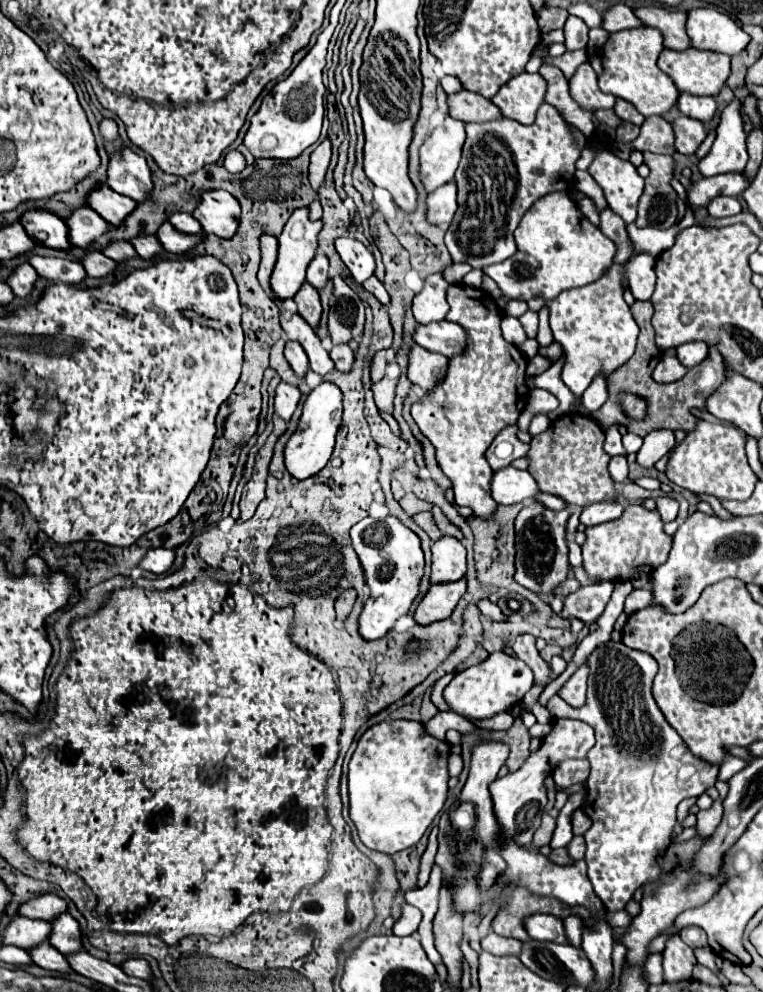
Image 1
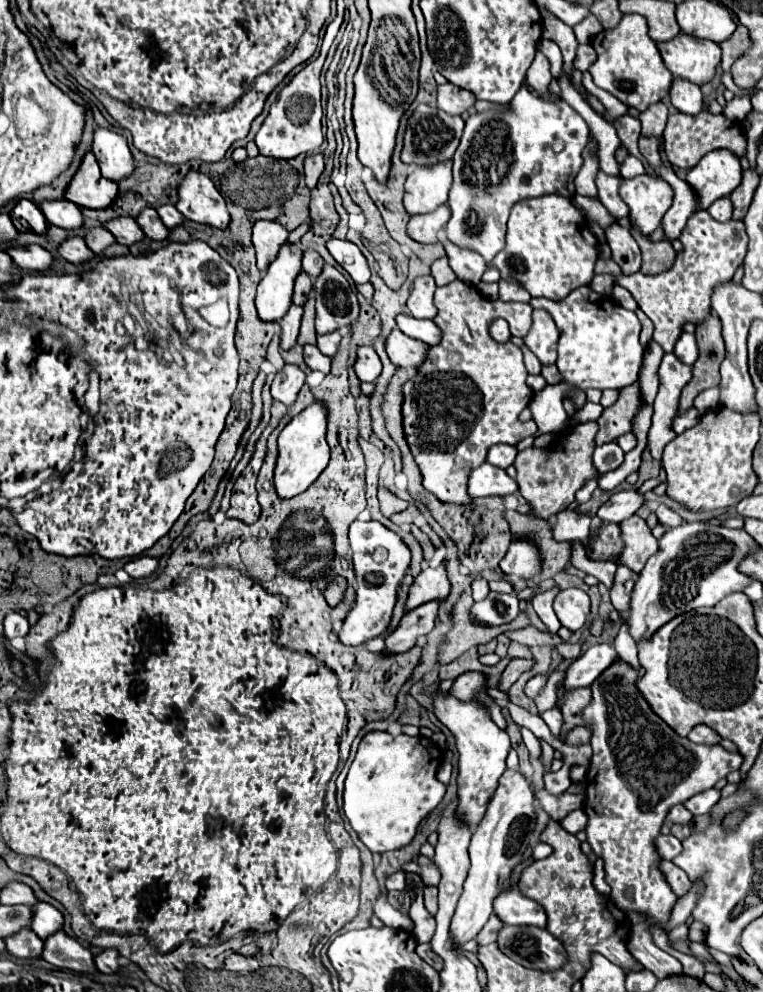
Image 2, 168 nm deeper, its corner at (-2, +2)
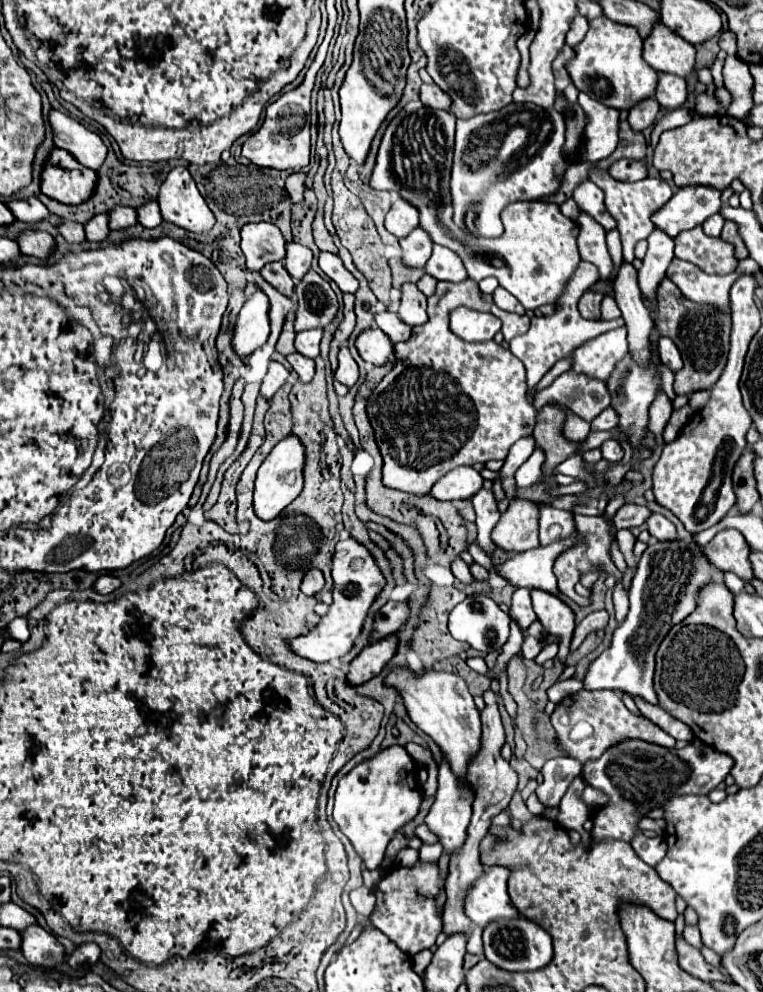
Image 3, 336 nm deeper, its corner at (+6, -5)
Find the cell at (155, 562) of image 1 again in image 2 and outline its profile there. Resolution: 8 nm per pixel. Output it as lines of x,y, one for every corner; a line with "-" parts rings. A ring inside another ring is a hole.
138,556
134,560
130,560
124,570
132,576
132,578
146,578
152,576
158,568
158,560
160,558
152,558
152,556

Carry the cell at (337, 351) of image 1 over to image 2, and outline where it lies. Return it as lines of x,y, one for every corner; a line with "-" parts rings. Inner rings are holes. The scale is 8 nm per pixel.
332,332
332,334
324,334
324,336
318,336
318,348
320,352
324,352
326,356
336,356
338,348
340,348
340,332

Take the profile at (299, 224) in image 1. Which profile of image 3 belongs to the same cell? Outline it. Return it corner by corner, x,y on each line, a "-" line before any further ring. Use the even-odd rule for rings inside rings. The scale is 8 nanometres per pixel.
256,291
240,309
234,321
232,337
232,349
238,357
248,357
266,343
270,333
266,307
268,307
266,295
262,295
262,291

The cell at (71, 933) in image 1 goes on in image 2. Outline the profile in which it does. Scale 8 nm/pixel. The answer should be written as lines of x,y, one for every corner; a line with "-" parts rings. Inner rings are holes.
36,904
34,906
34,924
30,926
42,940
46,940
48,936
52,936
54,932
64,928
64,914
50,906
50,904

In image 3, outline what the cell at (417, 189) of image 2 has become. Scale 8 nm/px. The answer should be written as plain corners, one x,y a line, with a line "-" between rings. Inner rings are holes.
396,197
388,215
386,215
386,229
396,235
398,239
406,237
412,229
418,227
418,209
410,203
402,201
402,197

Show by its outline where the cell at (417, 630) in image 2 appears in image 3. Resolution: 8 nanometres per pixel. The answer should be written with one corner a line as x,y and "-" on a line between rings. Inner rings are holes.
390,635
386,639
380,639
378,643
370,643
368,647
364,647
362,653
350,663
346,681
356,687
376,677
382,671
382,667
392,659
396,647
398,647
396,635

